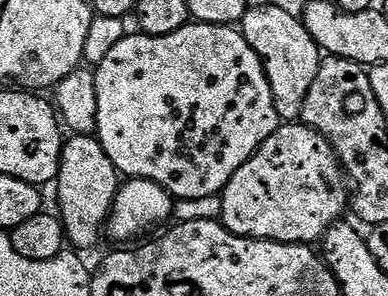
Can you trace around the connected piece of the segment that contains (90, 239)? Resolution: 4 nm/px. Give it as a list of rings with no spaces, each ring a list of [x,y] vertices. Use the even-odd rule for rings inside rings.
[[[70,134],[61,149],[61,164],[57,170],[57,207],[59,218],[65,226],[66,240],[78,252],[86,253],[97,243],[97,234],[102,234],[109,210],[117,196],[119,172],[107,157],[103,145],[93,135]]]

